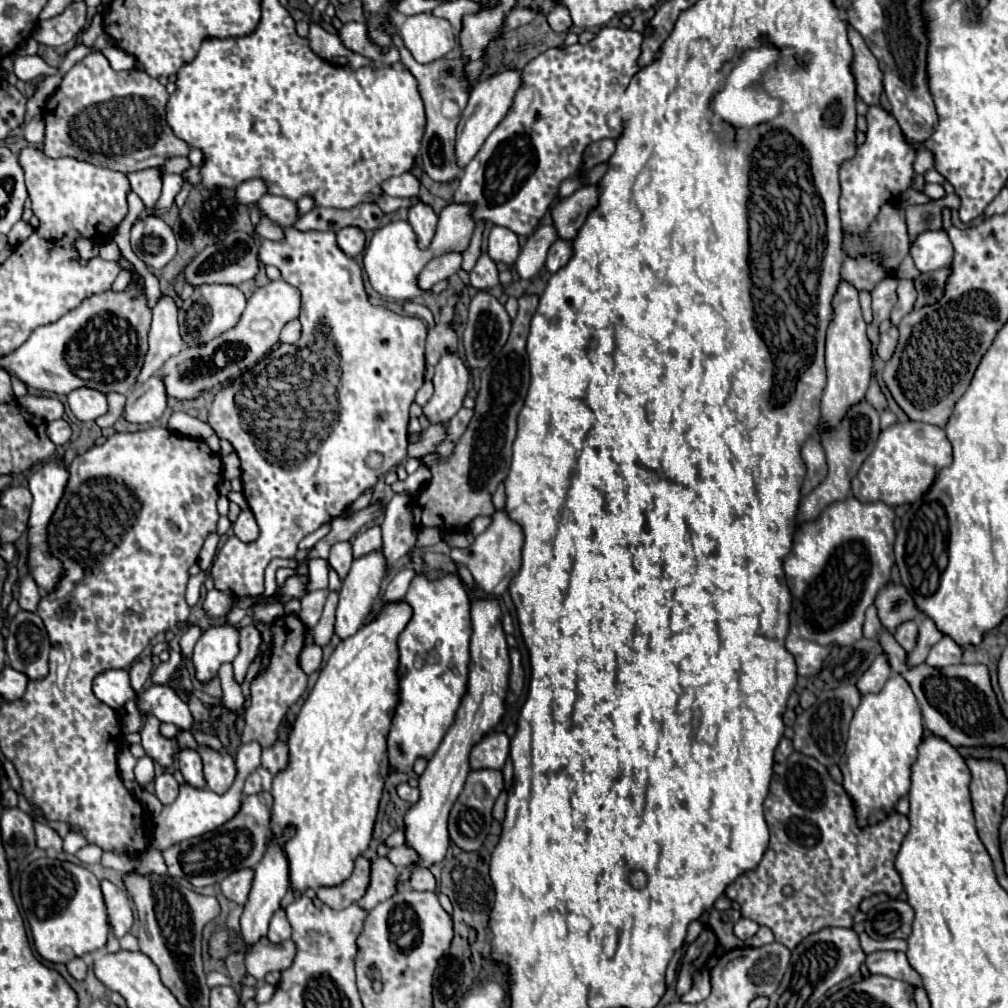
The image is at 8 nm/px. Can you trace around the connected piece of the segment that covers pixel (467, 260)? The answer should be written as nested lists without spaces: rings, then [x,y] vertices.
[[[478,223],[472,235],[472,239],[470,239],[470,247],[466,249],[466,253],[464,253],[464,263],[462,263],[462,267],[467,272],[470,272],[478,258],[481,255],[481,244],[482,244],[482,234],[485,228],[485,223]]]

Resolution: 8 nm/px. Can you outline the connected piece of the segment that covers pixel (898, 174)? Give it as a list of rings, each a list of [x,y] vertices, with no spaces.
[[[868,107],[866,113],[868,131],[866,141],[856,149],[854,159],[848,159],[840,165],[840,217],[842,227],[852,233],[864,233],[870,225],[870,221],[876,217],[878,209],[886,201],[900,201],[900,195],[908,189],[908,183],[912,183],[912,161],[916,151],[904,141],[904,133],[898,127],[896,119],[888,115],[882,107]]]

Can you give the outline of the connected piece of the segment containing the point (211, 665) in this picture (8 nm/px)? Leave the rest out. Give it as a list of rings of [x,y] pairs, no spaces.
[[[230,623],[212,625],[200,635],[192,655],[196,677],[200,681],[212,679],[224,663],[234,661],[234,657],[240,651],[238,635],[240,635],[240,629]]]

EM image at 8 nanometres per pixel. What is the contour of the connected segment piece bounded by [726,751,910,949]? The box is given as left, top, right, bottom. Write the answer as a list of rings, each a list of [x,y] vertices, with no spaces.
[[[794,751],[784,763],[774,765],[770,793],[764,801],[764,815],[770,827],[770,845],[760,865],[754,871],[740,875],[726,889],[726,895],[730,901],[740,903],[742,917],[770,927],[776,941],[788,949],[794,949],[804,937],[820,931],[822,927],[850,929],[862,899],[876,893],[898,897],[902,891],[902,879],[894,867],[894,859],[900,851],[906,831],[910,829],[908,819],[894,811],[882,823],[860,829],[856,825],[852,799],[842,785],[832,781],[828,769],[816,759]]]

